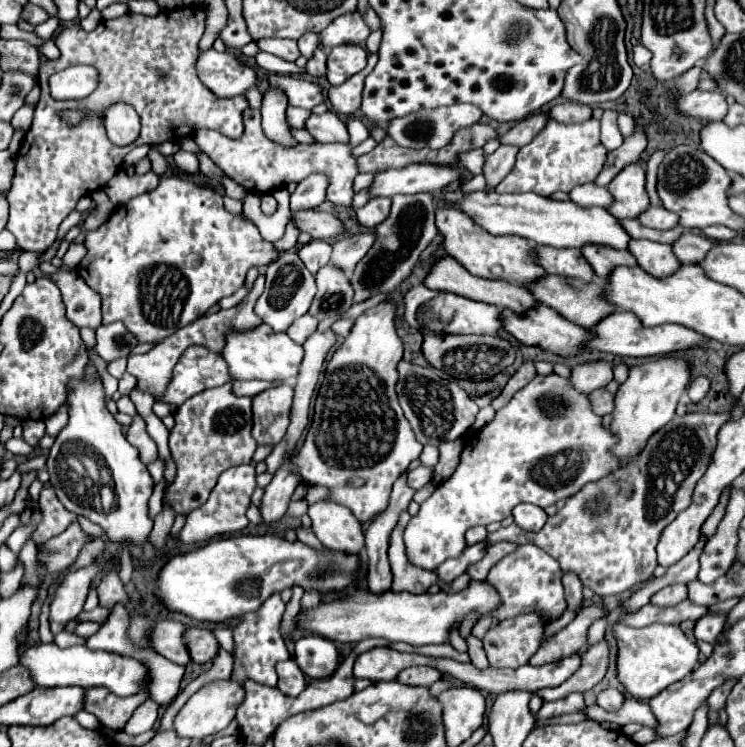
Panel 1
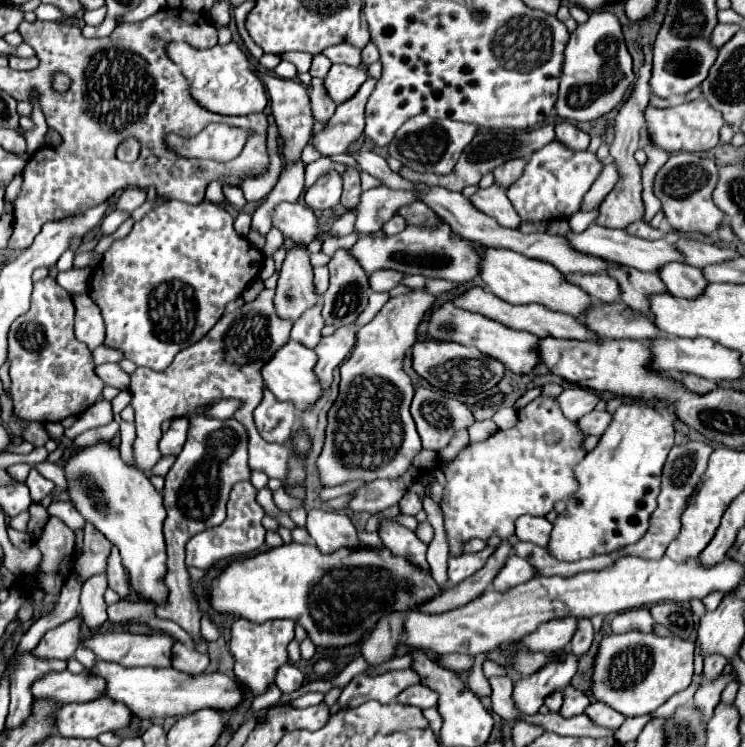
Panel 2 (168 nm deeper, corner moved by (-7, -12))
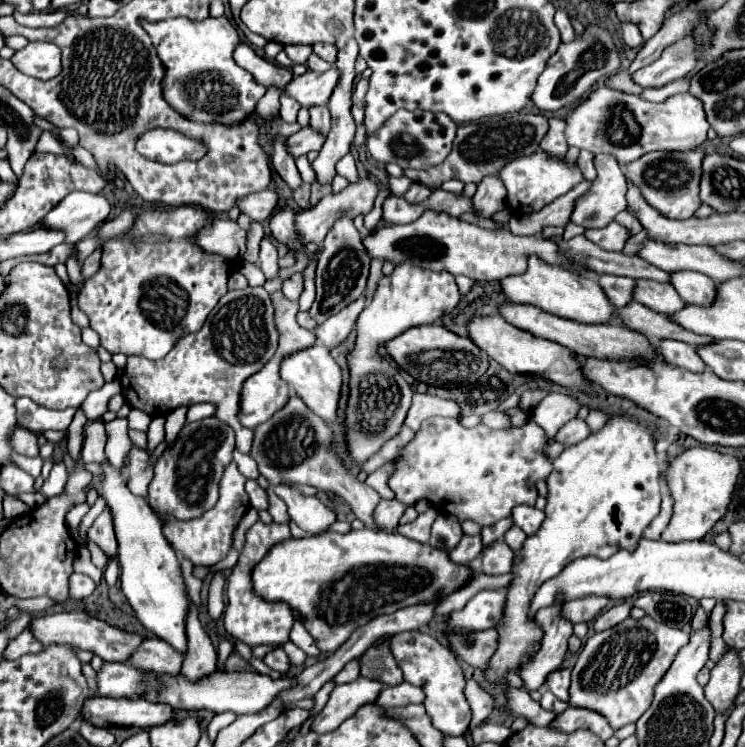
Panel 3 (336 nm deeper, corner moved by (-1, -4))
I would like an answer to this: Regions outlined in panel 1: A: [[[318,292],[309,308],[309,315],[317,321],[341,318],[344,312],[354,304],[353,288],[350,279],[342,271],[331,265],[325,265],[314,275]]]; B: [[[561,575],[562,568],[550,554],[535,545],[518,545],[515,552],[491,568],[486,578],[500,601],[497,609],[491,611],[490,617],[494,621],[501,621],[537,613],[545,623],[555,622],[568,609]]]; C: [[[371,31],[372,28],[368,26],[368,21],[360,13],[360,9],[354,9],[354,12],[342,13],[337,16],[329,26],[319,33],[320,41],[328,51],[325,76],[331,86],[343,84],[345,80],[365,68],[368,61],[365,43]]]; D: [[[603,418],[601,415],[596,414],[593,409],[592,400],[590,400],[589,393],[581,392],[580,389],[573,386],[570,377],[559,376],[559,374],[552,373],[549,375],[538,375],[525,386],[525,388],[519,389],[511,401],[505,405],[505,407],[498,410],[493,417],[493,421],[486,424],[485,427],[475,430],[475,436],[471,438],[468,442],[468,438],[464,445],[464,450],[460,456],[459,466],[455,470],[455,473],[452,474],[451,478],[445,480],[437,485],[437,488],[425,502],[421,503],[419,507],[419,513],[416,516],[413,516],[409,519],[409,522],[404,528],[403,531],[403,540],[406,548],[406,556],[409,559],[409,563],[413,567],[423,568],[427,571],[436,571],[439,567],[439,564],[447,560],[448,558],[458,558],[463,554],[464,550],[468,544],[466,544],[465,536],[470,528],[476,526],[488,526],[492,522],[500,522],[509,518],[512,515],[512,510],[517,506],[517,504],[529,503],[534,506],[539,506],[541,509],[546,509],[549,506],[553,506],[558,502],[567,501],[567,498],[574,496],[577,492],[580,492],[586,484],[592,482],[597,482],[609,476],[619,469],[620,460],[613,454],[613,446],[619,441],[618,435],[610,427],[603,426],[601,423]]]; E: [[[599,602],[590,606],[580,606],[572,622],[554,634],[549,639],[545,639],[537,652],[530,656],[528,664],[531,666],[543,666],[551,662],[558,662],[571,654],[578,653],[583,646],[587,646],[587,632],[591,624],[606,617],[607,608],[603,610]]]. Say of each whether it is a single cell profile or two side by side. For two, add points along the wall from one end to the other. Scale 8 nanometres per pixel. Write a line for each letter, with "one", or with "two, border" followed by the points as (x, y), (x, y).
A: one
B: one
C: two, border (364, 45), (341, 43), (327, 50)
D: one
E: one

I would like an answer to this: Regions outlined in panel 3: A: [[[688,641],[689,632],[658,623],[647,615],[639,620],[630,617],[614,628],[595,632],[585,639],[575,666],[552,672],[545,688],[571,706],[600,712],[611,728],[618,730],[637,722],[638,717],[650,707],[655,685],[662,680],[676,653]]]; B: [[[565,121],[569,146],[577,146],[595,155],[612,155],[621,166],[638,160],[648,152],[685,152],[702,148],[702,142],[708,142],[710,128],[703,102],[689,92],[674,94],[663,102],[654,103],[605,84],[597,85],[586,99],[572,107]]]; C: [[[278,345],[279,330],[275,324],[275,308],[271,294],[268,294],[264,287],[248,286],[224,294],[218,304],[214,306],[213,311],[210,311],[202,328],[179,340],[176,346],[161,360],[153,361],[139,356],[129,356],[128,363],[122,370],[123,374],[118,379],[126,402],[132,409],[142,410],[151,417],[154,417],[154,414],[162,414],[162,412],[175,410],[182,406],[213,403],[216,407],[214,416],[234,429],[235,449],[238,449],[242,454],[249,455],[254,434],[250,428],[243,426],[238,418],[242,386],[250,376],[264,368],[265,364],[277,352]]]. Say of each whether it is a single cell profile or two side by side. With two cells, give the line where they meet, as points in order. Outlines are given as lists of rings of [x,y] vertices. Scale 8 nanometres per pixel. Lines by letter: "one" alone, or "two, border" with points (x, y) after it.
A: two, border (571, 669), (568, 690), (569, 702)
B: one
C: one

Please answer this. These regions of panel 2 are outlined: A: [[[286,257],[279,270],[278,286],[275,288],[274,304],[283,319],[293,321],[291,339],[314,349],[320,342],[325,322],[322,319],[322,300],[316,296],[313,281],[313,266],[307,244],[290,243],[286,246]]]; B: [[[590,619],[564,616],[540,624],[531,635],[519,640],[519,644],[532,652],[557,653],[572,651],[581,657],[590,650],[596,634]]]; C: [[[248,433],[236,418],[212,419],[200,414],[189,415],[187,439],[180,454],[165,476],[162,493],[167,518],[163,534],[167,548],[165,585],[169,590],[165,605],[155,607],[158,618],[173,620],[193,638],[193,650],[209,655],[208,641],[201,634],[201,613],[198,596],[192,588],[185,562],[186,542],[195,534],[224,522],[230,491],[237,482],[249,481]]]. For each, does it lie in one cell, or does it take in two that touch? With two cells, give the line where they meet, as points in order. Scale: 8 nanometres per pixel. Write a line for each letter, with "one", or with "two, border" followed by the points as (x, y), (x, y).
A: two, border (320, 300), (308, 307), (293, 321)
B: two, border (579, 617), (574, 634), (569, 640), (568, 649)
C: one

